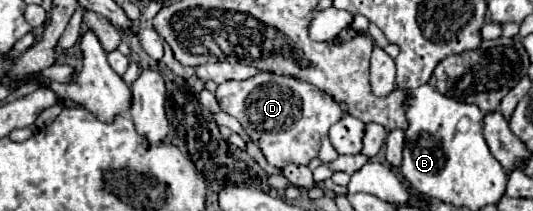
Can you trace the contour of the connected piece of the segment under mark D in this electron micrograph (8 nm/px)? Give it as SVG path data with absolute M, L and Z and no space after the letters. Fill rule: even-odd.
M262 72L242 82L224 82L216 90L216 100L222 112L234 116L244 126L248 136L266 156L268 164L276 168L286 164L308 164L316 158L328 128L342 118L342 108L326 92L298 78L278 76L272 72Z

